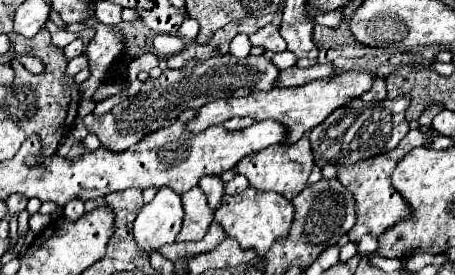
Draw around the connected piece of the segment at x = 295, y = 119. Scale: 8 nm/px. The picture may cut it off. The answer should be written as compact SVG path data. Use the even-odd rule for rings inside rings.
M343 71L337 73L325 81L313 81L301 87L291 87L291 89L273 89L267 93L257 93L257 95L249 95L249 97L229 97L229 99L217 99L211 101L203 107L199 107L195 111L195 117L191 121L187 121L185 129L191 135L197 135L201 131L205 131L205 127L211 125L221 125L233 117L251 117L255 121L265 121L265 119L273 119L277 123L281 123L285 127L285 141L281 141L281 145L293 145L297 143L307 131L311 131L313 125L321 123L327 119L327 115L345 105L349 99L353 97L361 97L365 91L369 91L371 83L373 83L373 75L371 73L363 73L363 71Z

